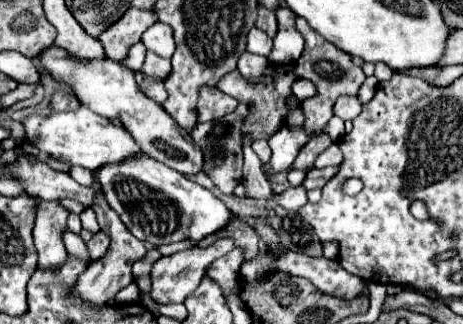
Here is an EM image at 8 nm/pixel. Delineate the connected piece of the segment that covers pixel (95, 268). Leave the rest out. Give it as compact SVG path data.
M97 188L97 204L93 204L93 210L97 214L97 220L99 220L99 226L101 230L109 236L111 244L109 244L109 250L107 254L97 260L97 262L91 262L91 266L79 276L79 282L77 282L77 288L75 288L75 296L81 298L81 300L87 300L87 302L95 302L95 304L107 304L121 288L125 288L127 284L131 284L131 264L141 260L147 252L145 244L141 244L141 240L137 240L127 228L125 224L121 224L121 218L117 216L117 212L113 212L101 192L101 188Z

